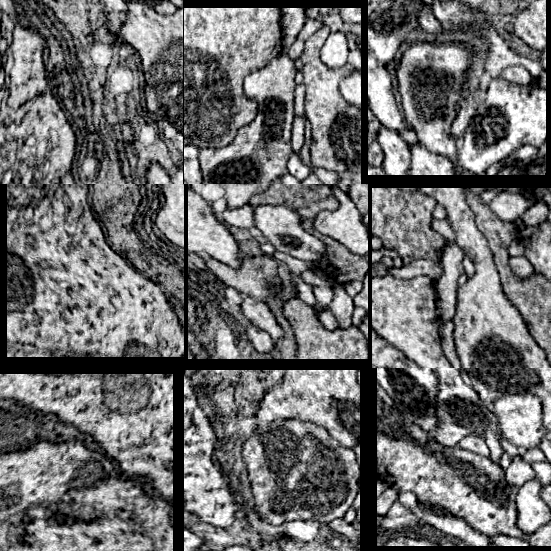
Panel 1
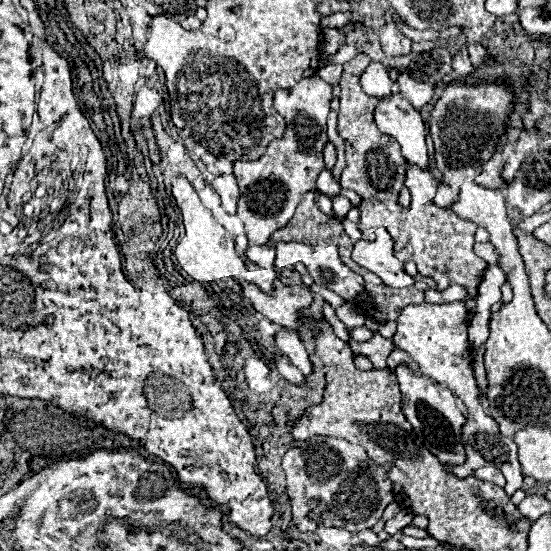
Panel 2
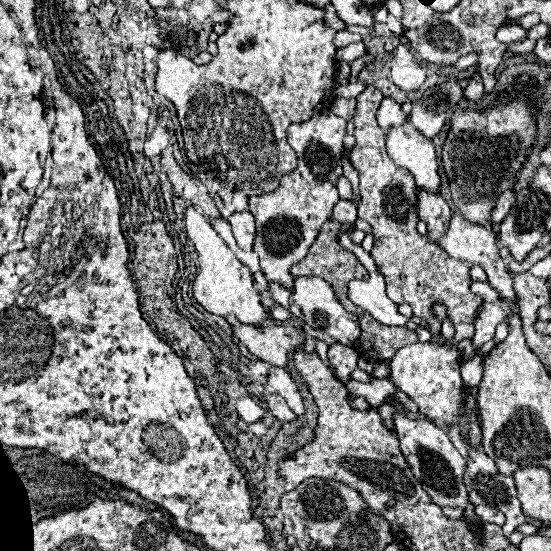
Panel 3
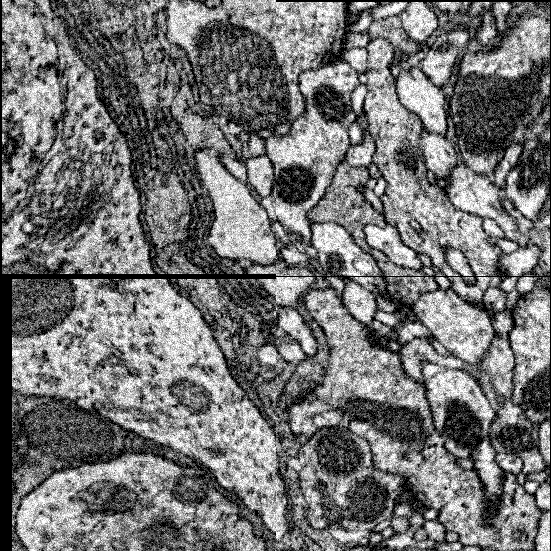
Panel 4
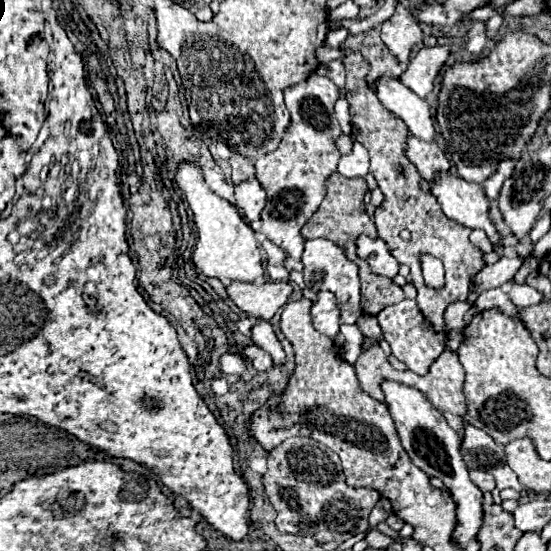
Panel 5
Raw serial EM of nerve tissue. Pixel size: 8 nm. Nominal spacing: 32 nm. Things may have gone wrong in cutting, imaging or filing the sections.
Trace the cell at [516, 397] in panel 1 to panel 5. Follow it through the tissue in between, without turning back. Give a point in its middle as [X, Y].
[533, 471]

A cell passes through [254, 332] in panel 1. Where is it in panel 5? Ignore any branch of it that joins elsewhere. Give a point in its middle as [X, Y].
[261, 360]

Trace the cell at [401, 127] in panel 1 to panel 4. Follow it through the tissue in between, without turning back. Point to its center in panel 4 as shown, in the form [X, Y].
[416, 91]

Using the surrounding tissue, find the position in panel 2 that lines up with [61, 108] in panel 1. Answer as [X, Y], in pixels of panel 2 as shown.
[92, 126]

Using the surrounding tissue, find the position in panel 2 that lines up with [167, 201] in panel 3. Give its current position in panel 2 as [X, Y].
[151, 164]

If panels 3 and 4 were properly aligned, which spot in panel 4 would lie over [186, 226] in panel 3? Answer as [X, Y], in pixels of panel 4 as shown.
[201, 173]

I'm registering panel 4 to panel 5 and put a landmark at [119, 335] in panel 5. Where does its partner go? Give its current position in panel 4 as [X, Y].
[147, 319]

